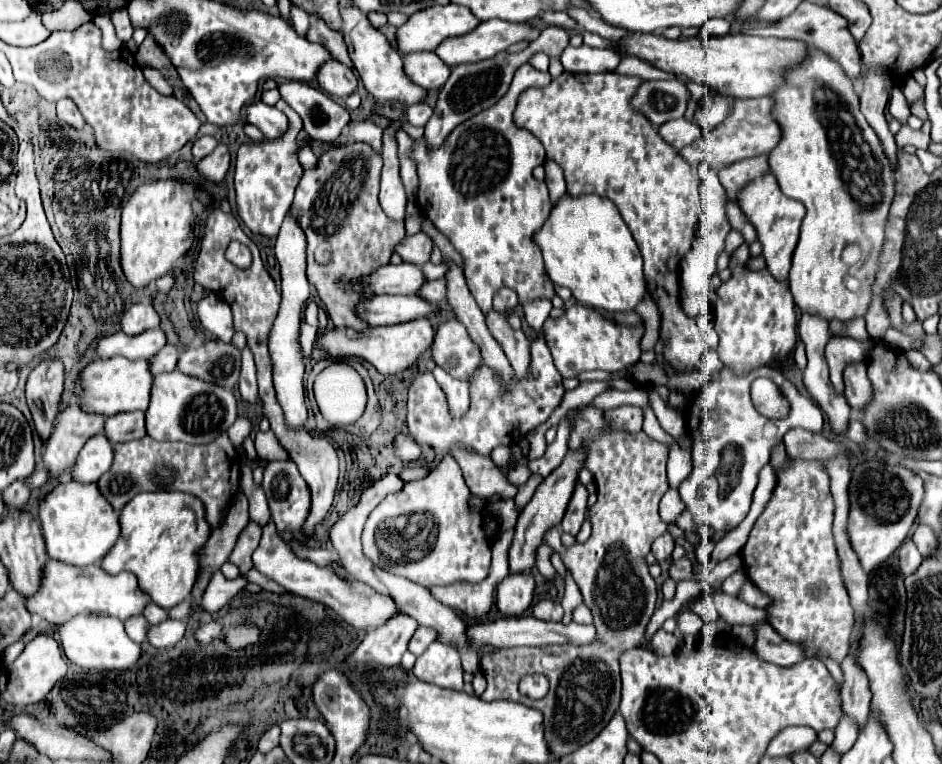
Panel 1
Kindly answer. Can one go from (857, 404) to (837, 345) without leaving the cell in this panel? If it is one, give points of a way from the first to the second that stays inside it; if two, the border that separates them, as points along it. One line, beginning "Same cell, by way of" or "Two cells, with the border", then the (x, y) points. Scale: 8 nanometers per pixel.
Two cells, with the border (844, 394), (843, 371), (845, 370), (845, 367), (852, 362), (865, 361)

